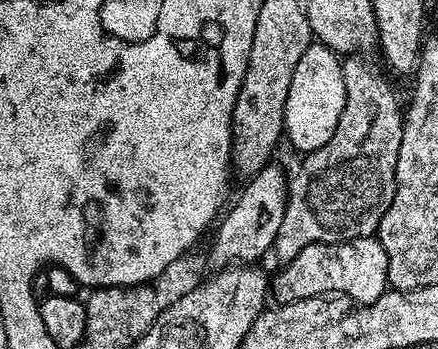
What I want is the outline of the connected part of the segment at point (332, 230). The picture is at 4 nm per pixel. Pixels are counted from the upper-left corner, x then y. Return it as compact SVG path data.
M363 59L342 60L347 100L341 121L337 121L333 137L317 150L306 152L299 172L290 176L285 221L277 229L273 248L280 260L297 257L305 245L374 236L393 201L404 112L390 85Z

